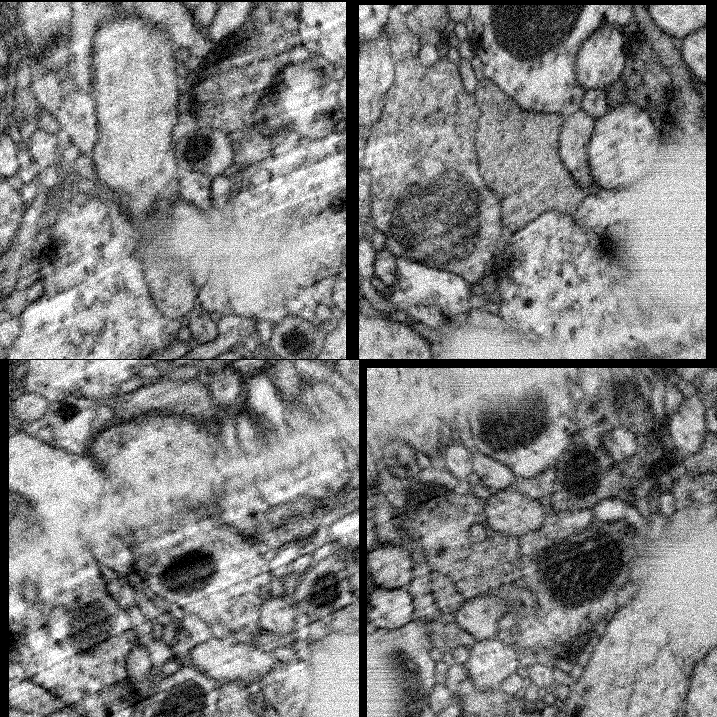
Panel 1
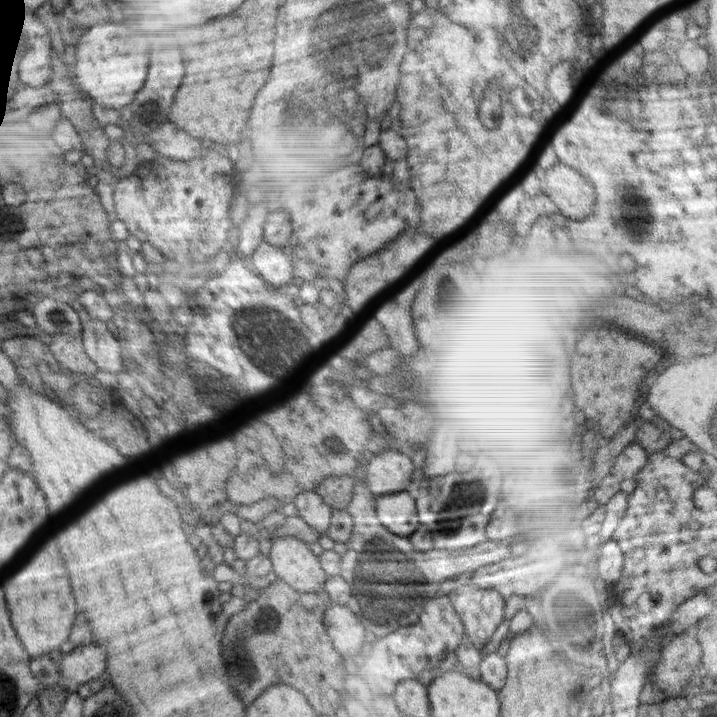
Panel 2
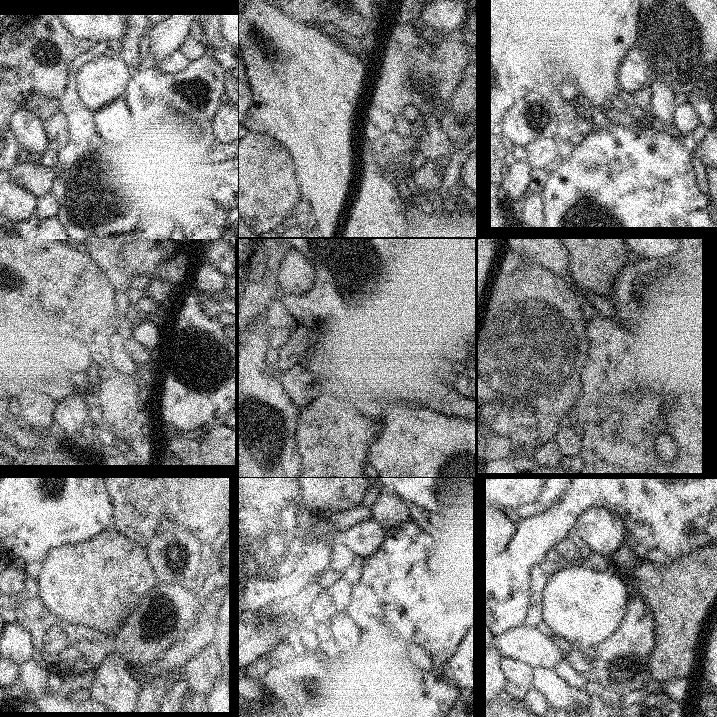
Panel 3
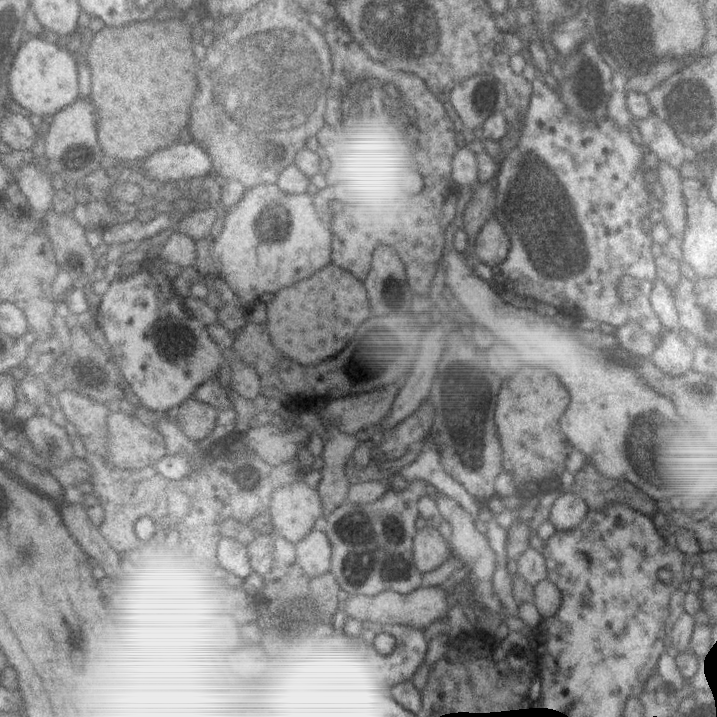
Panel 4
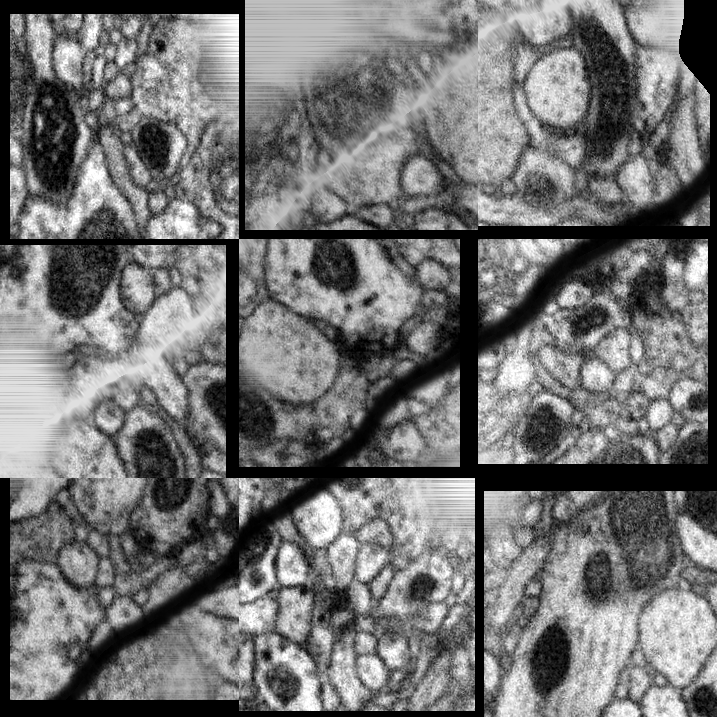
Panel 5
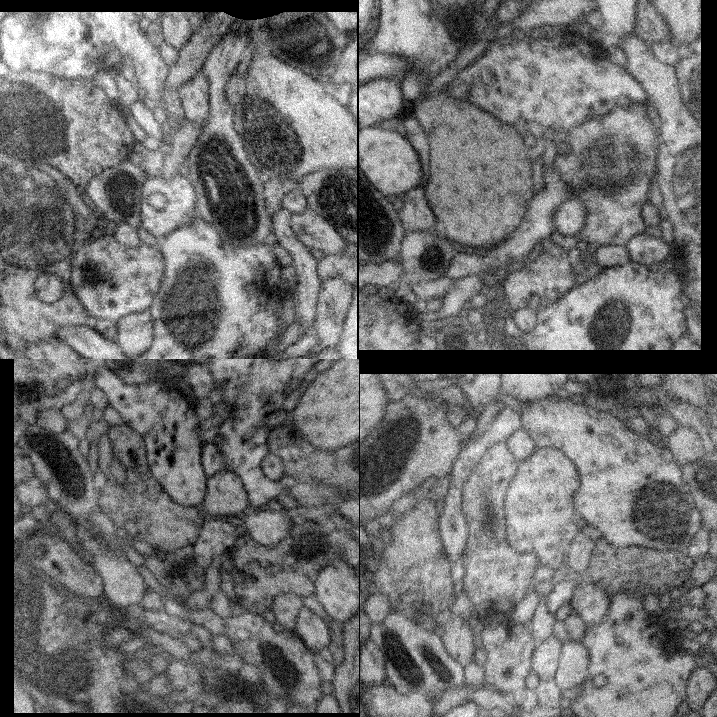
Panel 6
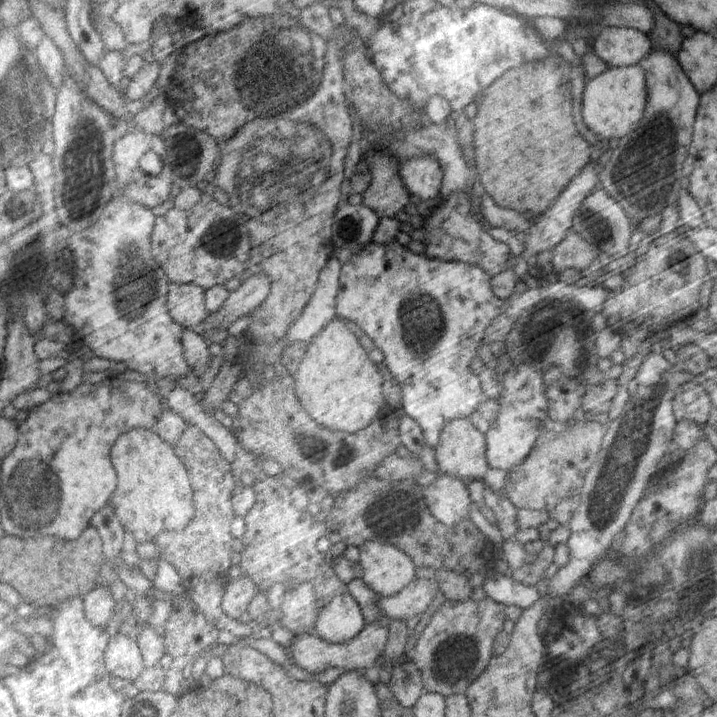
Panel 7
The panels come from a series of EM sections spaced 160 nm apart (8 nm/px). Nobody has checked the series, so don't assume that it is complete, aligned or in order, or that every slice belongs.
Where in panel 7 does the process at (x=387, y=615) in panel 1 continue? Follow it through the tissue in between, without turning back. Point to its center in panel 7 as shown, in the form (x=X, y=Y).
(x=341, y=620)

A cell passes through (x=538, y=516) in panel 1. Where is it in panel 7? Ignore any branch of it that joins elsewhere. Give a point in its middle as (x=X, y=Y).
(x=459, y=453)

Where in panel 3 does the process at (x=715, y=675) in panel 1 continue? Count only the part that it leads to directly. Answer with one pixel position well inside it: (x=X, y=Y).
(x=261, y=187)

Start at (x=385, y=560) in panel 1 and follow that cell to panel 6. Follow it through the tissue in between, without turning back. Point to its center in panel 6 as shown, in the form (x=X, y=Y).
(x=340, y=592)

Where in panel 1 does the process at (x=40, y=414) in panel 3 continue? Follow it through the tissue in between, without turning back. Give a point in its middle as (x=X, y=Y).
(x=716, y=453)

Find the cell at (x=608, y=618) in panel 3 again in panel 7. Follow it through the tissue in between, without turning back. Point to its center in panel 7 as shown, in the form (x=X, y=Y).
(x=613, y=104)

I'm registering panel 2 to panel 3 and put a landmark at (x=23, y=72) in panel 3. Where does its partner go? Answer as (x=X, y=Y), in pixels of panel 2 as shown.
(x=308, y=461)

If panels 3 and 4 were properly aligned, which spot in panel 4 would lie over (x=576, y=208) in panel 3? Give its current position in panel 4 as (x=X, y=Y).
(x=526, y=185)

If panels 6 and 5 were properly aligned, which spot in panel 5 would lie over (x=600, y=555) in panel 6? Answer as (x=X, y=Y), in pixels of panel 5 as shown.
(x=62, y=523)

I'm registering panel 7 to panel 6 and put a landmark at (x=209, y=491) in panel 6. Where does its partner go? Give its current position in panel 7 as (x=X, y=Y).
(x=482, y=451)

